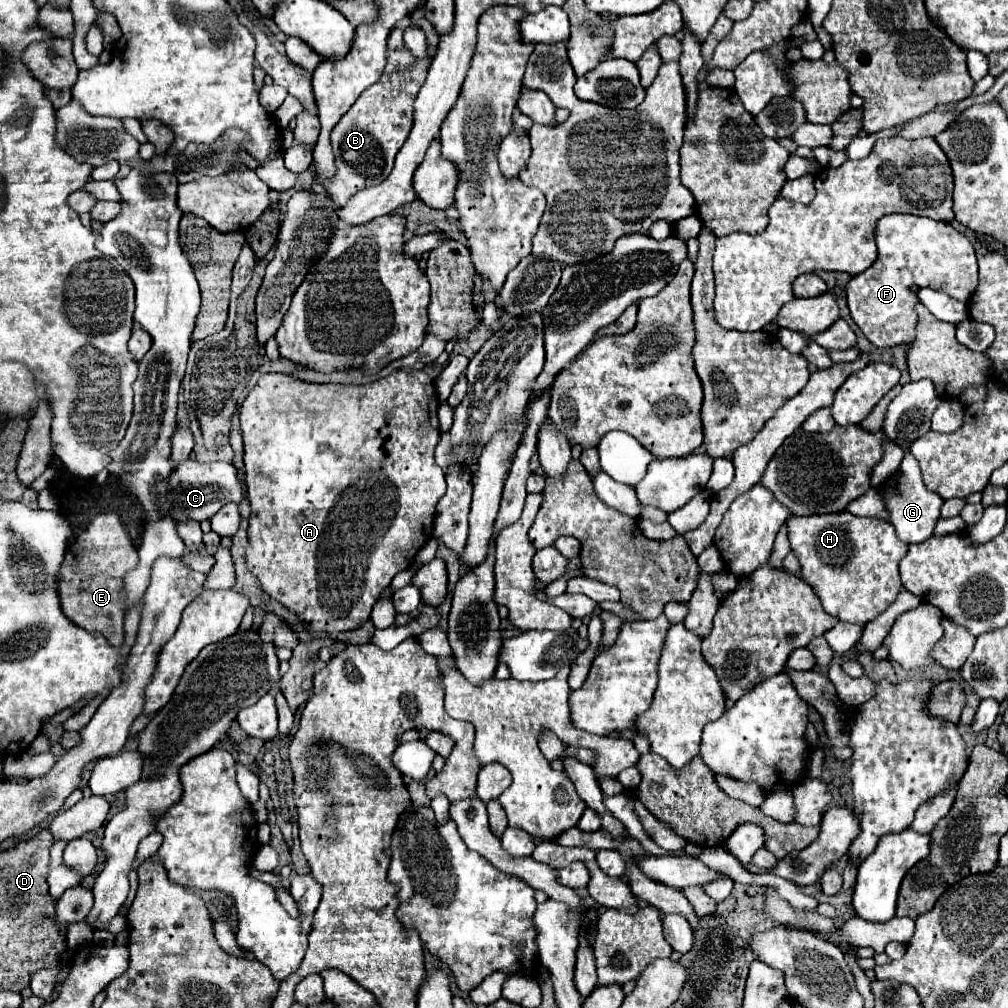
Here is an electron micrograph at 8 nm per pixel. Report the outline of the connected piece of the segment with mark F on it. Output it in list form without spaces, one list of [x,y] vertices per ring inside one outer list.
[[[887,214],[879,218],[875,226],[875,242],[878,250],[877,260],[865,272],[853,276],[847,286],[851,318],[874,346],[885,348],[909,344],[915,336],[917,314],[913,306],[917,296],[909,292],[909,286],[931,288],[961,302],[969,302],[977,290],[977,258],[973,252],[973,244],[947,222],[935,222],[931,218],[921,218],[913,214]]]

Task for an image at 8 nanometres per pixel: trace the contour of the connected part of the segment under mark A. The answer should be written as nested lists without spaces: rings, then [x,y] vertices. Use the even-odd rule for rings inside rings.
[[[401,368],[393,370],[389,376],[369,382],[363,386],[355,384],[315,384],[297,380],[291,374],[261,374],[259,382],[253,386],[245,402],[241,404],[239,420],[241,432],[245,442],[245,484],[247,484],[247,498],[251,504],[249,516],[249,546],[247,546],[247,564],[249,570],[259,578],[263,590],[285,604],[289,610],[295,610],[307,628],[317,634],[335,636],[343,630],[357,628],[363,620],[369,618],[373,604],[377,602],[381,590],[391,584],[393,576],[405,570],[419,548],[433,538],[433,520],[435,520],[435,506],[439,498],[445,494],[445,476],[439,464],[435,464],[435,446],[441,438],[439,420],[437,420],[439,398],[435,394],[435,382],[427,374],[425,368]]]

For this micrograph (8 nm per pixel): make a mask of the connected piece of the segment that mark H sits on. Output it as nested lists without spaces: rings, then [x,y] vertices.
[[[851,512],[791,516],[789,542],[801,564],[801,578],[815,590],[825,612],[843,622],[867,624],[881,614],[903,588],[899,562],[907,554],[907,544],[899,540],[891,522],[881,518],[861,518]]]

